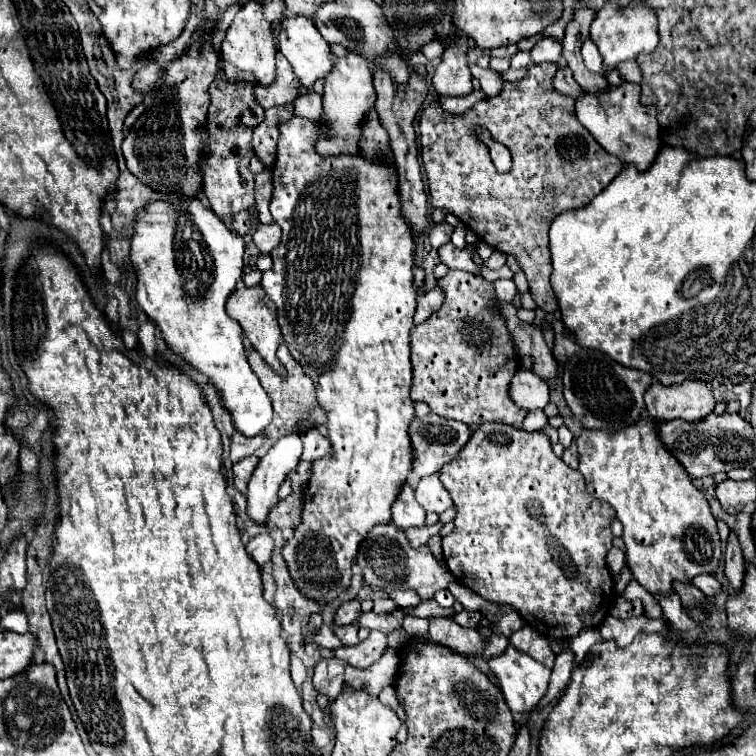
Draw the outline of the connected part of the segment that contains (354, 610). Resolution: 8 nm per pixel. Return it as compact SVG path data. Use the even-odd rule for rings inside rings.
M348 600L348 602L342 602L342 606L338 608L334 622L340 624L340 626L342 624L352 624L352 622L356 622L358 616L360 616L360 602L358 600Z

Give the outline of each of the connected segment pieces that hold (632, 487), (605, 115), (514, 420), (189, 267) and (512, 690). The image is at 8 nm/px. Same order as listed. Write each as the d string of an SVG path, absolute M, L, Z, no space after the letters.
M640 416L640 422L634 422L632 426L624 428L624 430L614 430L614 432L604 432L604 430L588 430L584 428L582 434L578 436L576 444L578 444L578 458L580 458L580 464L578 464L578 472L584 476L586 480L586 488L592 496L608 502L614 510L616 510L616 516L618 520L622 522L624 526L624 544L626 544L626 558L628 558L628 566L634 574L634 580L640 582L650 594L672 594L674 588L672 588L672 582L680 580L680 582L690 582L694 576L698 574L712 574L718 564L720 564L720 536L718 536L718 528L716 528L716 518L712 516L710 512L710 506L702 494L702 490L698 490L690 476L686 474L686 470L680 466L680 462L676 462L676 458L672 458L672 454L668 454L668 450L664 450L664 444L660 442L660 436L656 434L656 418L650 418L650 416Z
M622 82L620 86L612 86L608 94L582 94L576 100L576 118L590 130L590 134L598 140L598 144L612 156L620 158L622 162L634 162L640 172L648 170L648 166L654 162L658 150L662 148L660 140L660 126L656 122L656 108L654 106L642 106L636 100L636 94L640 92L638 84Z
M450 270L444 278L438 280L438 286L444 292L442 308L432 314L424 324L412 330L412 400L426 402L430 410L438 416L460 420L470 428L478 428L486 422L502 422L512 426L522 426L526 410L514 406L508 386L512 376L520 368L520 356L516 354L512 336L506 330L506 322L498 312L496 294L492 282L486 282L478 274L468 274L462 270Z
M198 196L182 200L180 204L156 200L146 204L136 214L134 234L132 234L132 266L138 276L136 302L148 314L150 320L158 324L168 346L178 352L186 362L204 372L212 384L218 388L222 404L232 414L232 424L244 436L260 434L272 420L272 406L266 390L252 372L246 360L246 350L242 344L242 328L236 320L226 314L226 300L236 290L242 278L244 240L226 226L214 210L202 202Z
M508 644L508 650L504 650L504 654L498 654L498 658L488 658L488 666L496 674L506 702L514 714L534 710L534 706L544 698L550 680L550 668L536 662L532 656L516 650L512 644Z

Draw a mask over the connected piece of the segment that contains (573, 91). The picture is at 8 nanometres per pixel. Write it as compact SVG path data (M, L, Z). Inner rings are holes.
M568 66L566 68L558 68L558 72L556 72L556 76L554 76L554 80L552 80L552 86L554 86L554 90L556 92L560 92L560 94L568 94L568 96L580 96L582 92L582 88L578 86L578 82L574 80L574 76L572 76L572 70L568 70Z

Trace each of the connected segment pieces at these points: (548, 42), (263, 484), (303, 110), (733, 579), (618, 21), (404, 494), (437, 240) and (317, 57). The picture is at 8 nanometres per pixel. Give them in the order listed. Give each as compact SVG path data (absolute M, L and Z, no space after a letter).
M546 36L542 38L534 48L532 48L532 62L540 64L540 62L558 62L562 56L562 46L558 40Z
M288 434L286 438L280 438L276 442L276 446L272 446L272 450L268 450L268 454L258 462L252 480L248 482L248 516L256 522L256 524L266 524L268 520L268 512L280 502L278 498L278 488L280 484L288 478L288 474L292 470L296 470L298 462L300 462L300 454L302 454L302 440L298 434Z
M306 92L298 96L298 100L294 100L294 114L308 120L316 120L320 118L320 102L322 102L320 94Z
M730 532L730 536L728 536L728 548L726 548L726 554L724 554L724 564L726 564L728 582L732 584L734 590L740 590L742 580L744 580L744 572L746 572L746 562L744 562L742 548L740 548L734 532Z
M606 2L590 26L590 38L604 58L606 72L610 72L616 64L632 60L642 52L652 52L658 46L658 18L644 2L630 2L626 8L616 6L616 2Z
M404 482L404 486L400 488L400 494L396 496L396 502L392 504L392 524L406 530L410 526L422 526L424 516L426 512L416 502L416 498L410 496L410 486L408 482Z
M448 222L434 224L434 226L430 228L430 232L428 232L428 238L430 238L430 244L432 244L432 248L436 248L436 250L438 250L442 244L450 242L452 230L454 230L454 228L452 228Z
M284 16L278 30L276 30L276 38L278 38L278 50L286 56L286 60L294 68L294 74L298 76L302 86L312 88L312 84L316 80L324 78L332 70L334 60L330 56L330 44L322 40L320 32L316 30L316 26L310 18L306 18L306 16Z

